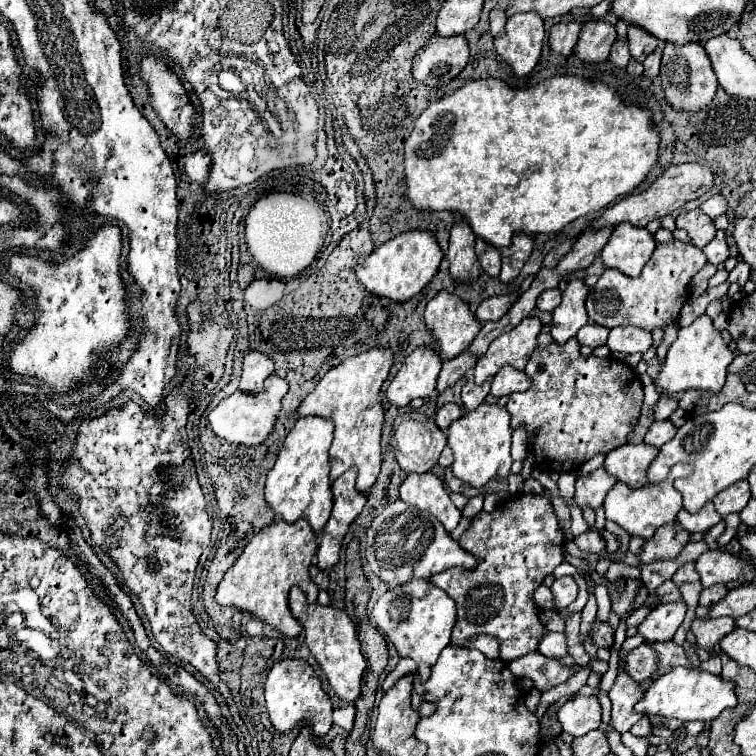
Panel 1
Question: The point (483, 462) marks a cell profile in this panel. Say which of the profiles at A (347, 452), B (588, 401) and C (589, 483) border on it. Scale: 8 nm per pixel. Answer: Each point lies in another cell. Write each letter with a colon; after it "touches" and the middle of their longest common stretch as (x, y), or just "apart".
A: apart
B: touches (509, 418)
C: apart

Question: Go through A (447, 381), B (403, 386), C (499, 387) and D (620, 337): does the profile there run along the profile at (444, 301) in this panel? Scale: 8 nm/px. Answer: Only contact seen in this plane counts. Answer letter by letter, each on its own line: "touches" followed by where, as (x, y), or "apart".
A: touches (455, 355)
B: touches (436, 352)
C: apart
D: apart

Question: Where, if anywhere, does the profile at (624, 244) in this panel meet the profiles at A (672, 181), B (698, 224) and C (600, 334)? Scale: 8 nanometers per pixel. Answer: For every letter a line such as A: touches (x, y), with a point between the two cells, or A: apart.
A: touches (631, 224)
B: apart
C: apart

